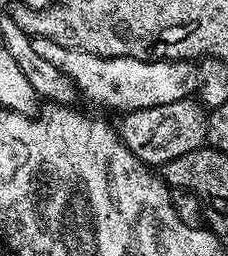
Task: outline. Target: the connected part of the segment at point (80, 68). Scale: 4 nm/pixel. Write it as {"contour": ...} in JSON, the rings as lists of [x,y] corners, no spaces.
{"contour":[[[42,41],[39,46],[42,58],[59,68],[82,95],[101,106],[110,106],[120,112],[146,110],[172,102],[184,102],[198,89],[199,78],[193,75],[188,61],[166,60],[140,62],[138,58],[100,58],[82,50],[68,50],[54,42]]]}

